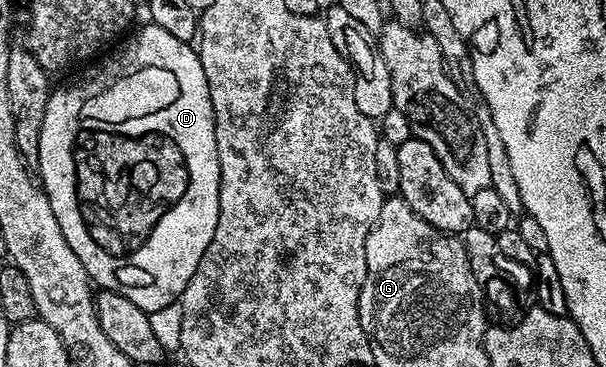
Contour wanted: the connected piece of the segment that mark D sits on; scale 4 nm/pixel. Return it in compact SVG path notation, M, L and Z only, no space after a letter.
M145 24L121 50L114 51L93 74L88 74L69 86L55 87L46 104L46 120L42 120L38 169L44 195L50 200L50 208L54 208L54 216L58 220L58 228L62 228L62 236L66 236L66 244L74 248L74 256L82 260L82 268L86 268L89 279L100 290L118 292L146 312L166 308L166 304L177 301L186 284L190 284L190 276L194 276L198 260L202 260L206 248L210 248L210 240L214 240L214 228L218 228L220 165L216 125L210 88L206 72L202 72L199 53L189 43L170 36L170 32Z

